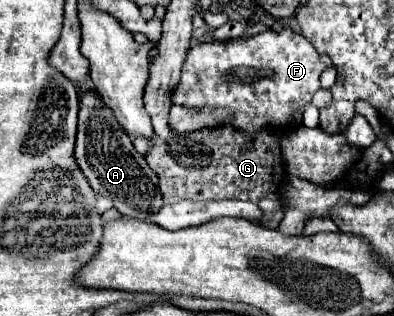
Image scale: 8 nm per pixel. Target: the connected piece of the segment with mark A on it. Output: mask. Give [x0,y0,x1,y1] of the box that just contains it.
[75,92,161,218]

